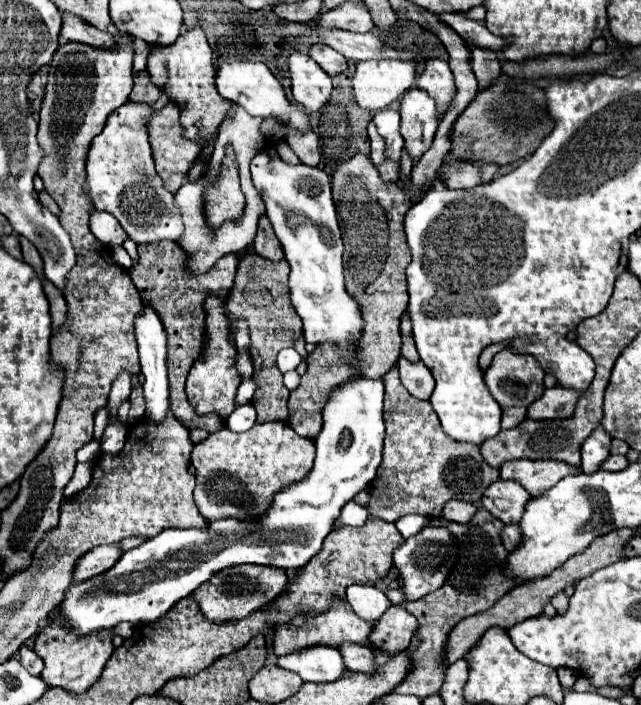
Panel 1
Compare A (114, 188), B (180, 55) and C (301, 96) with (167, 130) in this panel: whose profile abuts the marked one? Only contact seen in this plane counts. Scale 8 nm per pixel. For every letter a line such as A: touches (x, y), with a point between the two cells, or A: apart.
A: touches (152, 156)
B: touches (183, 127)
C: apart

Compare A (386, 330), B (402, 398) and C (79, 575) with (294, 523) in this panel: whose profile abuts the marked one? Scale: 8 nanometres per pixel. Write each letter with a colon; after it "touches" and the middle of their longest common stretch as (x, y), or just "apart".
A: touches (368, 377)
B: touches (384, 432)
C: touches (100, 572)

